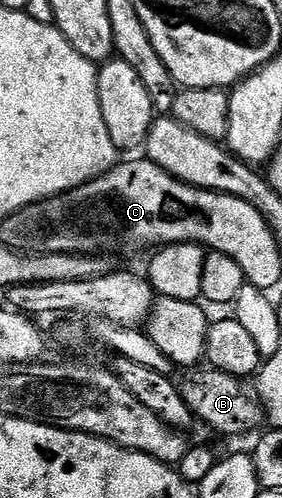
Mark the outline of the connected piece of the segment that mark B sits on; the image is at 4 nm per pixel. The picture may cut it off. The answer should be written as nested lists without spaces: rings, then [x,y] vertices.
[[[200,364],[184,369],[178,375],[177,385],[185,404],[189,404],[196,419],[219,434],[247,434],[250,430],[258,431],[258,426],[264,425],[265,411],[258,397],[248,387],[248,391],[243,387],[246,386],[244,379],[215,370],[209,364]]]

